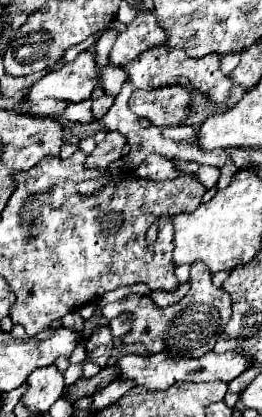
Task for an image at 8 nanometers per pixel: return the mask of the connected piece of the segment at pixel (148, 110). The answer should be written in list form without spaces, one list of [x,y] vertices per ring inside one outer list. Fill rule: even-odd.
[[[171,85],[157,91],[135,91],[129,99],[129,107],[157,127],[183,125],[189,117],[191,97],[191,89]]]

